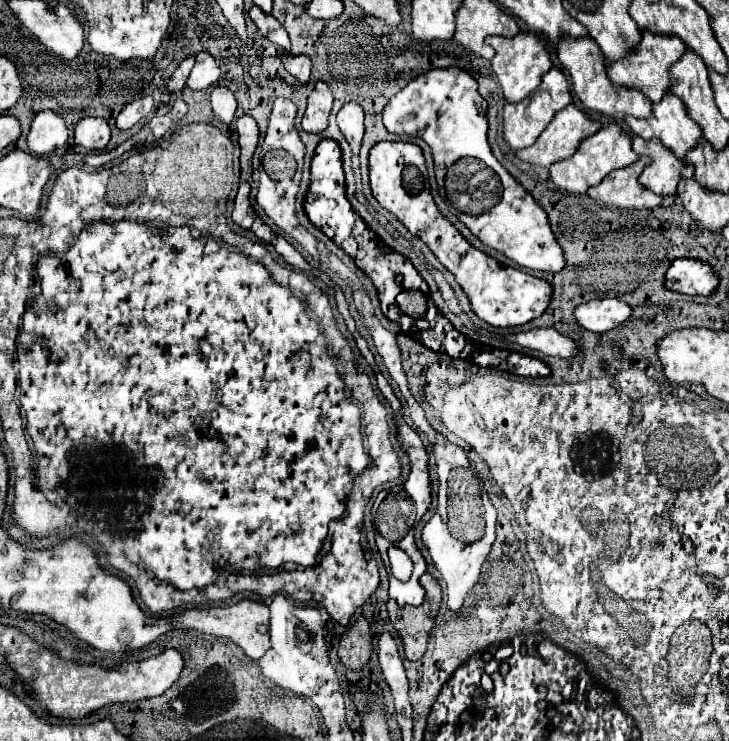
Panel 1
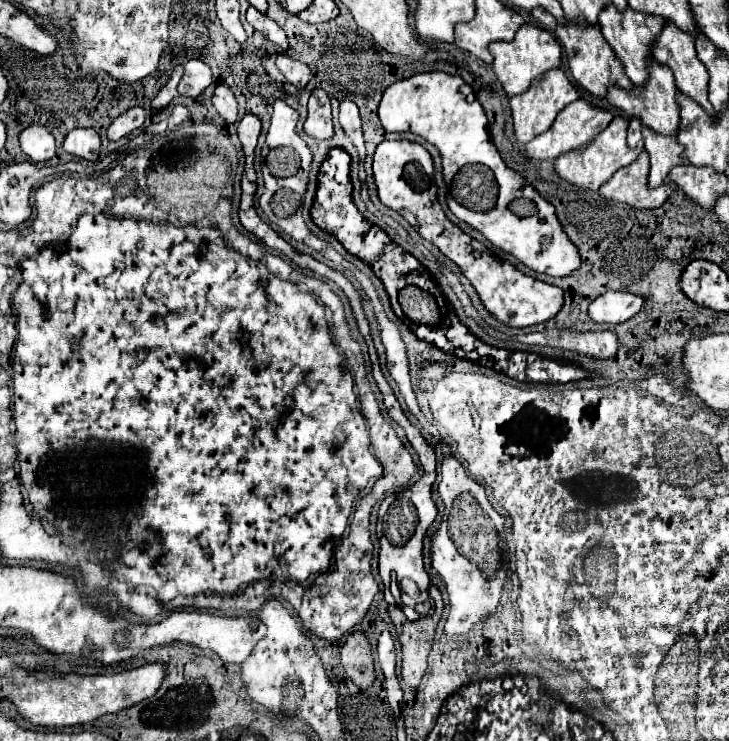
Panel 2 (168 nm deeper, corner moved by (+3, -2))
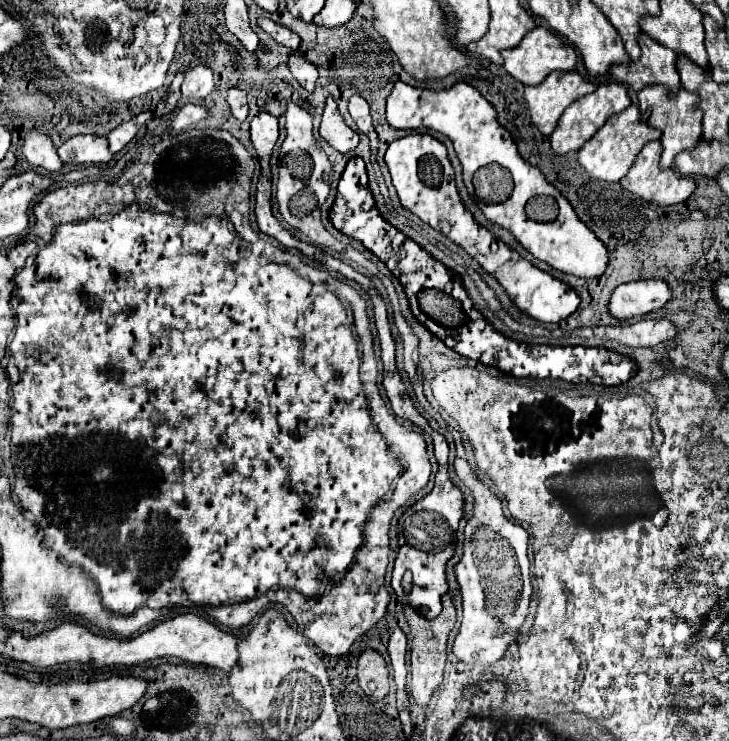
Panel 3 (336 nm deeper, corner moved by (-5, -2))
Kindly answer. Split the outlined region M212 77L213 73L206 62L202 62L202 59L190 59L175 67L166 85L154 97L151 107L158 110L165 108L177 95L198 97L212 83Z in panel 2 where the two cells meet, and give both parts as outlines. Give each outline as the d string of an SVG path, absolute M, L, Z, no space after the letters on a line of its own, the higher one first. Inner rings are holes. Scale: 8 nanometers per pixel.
M190 59L184 66L184 76L180 80L177 92L178 95L186 97L198 97L202 95L213 80L213 73L206 62L202 59Z
M178 65L175 67L174 71L172 71L171 77L169 77L166 85L164 85L164 87L160 89L158 95L154 97L154 100L151 102L151 107L158 110L167 107L174 97L178 95L177 88L182 76L184 76L184 66Z

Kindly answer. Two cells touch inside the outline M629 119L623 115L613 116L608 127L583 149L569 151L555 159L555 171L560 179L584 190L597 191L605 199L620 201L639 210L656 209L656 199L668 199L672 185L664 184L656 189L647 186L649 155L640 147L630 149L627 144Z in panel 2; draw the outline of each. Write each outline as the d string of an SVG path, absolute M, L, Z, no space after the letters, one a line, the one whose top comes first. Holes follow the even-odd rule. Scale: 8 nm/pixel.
M621 114L613 116L608 127L600 135L597 135L594 141L588 143L583 149L569 151L567 154L560 155L555 159L556 174L560 176L560 179L567 181L572 186L584 188L584 190L599 190L599 187L606 183L616 171L631 165L640 155L640 147L634 149L628 147L628 127L629 119L625 118L625 116Z
M640 149L638 159L620 168L597 190L605 199L620 201L639 210L656 209L656 199L668 199L672 185L664 184L656 189L647 186L649 176L649 155Z

